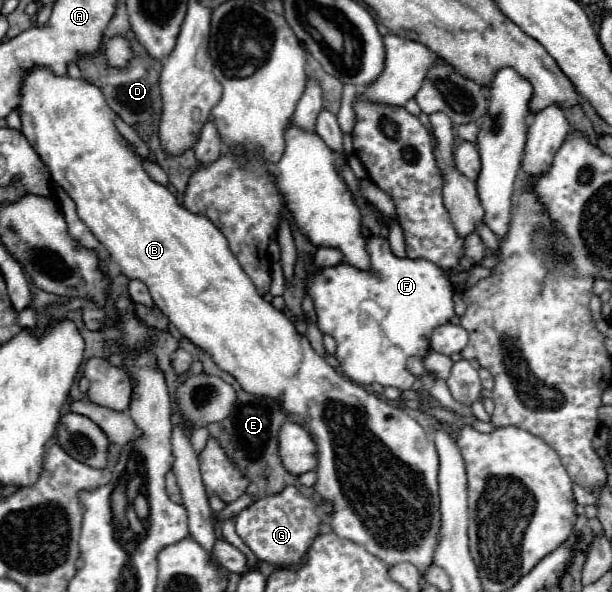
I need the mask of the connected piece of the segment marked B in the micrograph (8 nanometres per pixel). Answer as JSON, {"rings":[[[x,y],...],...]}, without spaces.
{"rings":[[[34,66],[22,80],[18,116],[22,134],[48,166],[54,184],[74,200],[80,220],[98,242],[104,244],[122,274],[142,280],[154,304],[178,332],[208,352],[246,392],[276,398],[288,414],[304,418],[318,444],[318,480],[314,488],[320,498],[330,500],[336,508],[330,516],[332,530],[344,540],[362,544],[388,566],[408,560],[424,572],[432,562],[440,528],[438,454],[430,434],[402,408],[382,402],[344,374],[338,374],[312,350],[308,338],[296,330],[290,318],[256,292],[252,280],[230,252],[226,236],[206,216],[192,214],[178,204],[176,196],[166,186],[150,180],[134,144],[116,130],[116,114],[106,106],[106,98],[98,86],[84,78],[72,78],[68,74],[58,76],[46,66]]]}

